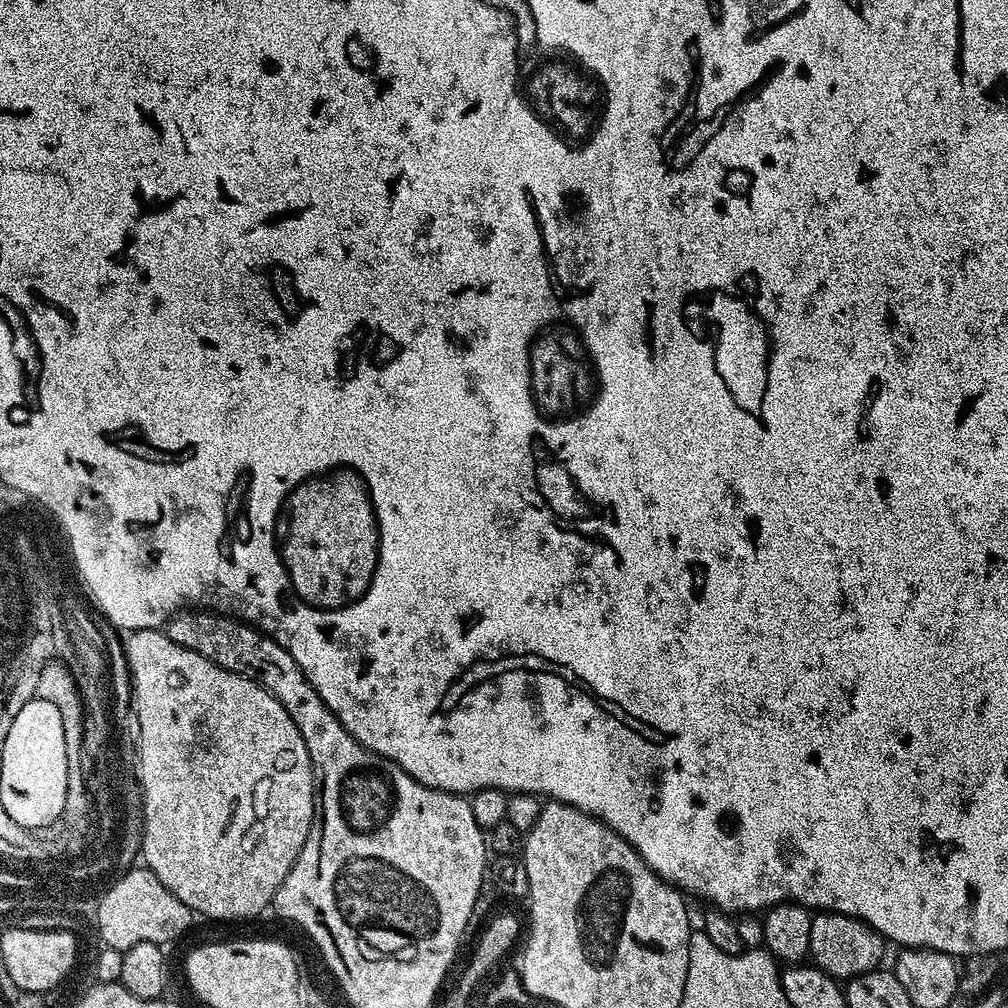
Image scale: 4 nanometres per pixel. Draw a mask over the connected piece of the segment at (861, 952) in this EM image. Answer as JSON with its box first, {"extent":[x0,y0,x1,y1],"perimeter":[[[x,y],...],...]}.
{"extent":[808,911,886,982],"perimeter":[[[821,911],[813,915],[808,956],[811,963],[824,971],[827,976],[847,982],[853,980],[855,976],[879,969],[880,959],[884,956],[884,947],[886,947],[884,937],[858,918],[843,916],[841,912]]]}

